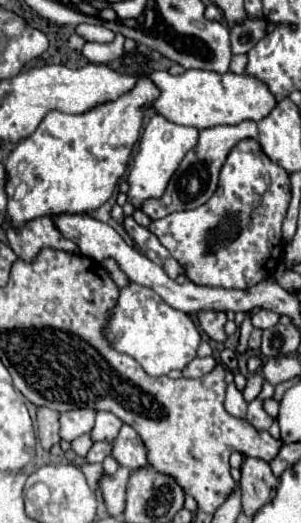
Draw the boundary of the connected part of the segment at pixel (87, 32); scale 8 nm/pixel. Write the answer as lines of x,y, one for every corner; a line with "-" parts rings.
78,25
76,33
86,41
98,41
98,43
108,43
114,39
114,33
102,25

